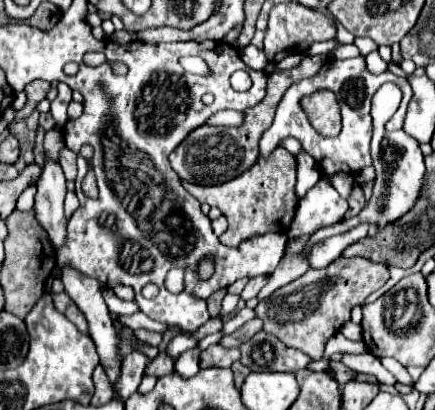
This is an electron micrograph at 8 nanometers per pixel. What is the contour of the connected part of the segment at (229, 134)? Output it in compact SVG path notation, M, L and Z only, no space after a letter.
M320 54L320 56L306 56L300 66L284 70L284 72L276 72L268 76L268 90L266 90L266 98L256 104L254 108L246 110L246 118L244 124L240 128L224 128L224 126L202 126L196 128L172 154L170 154L170 166L172 170L180 176L180 180L192 182L192 184L200 184L200 186L216 186L222 182L228 182L236 176L240 176L242 172L250 170L256 160L258 160L258 140L262 138L262 134L270 128L276 108L284 96L284 92L294 84L300 82L302 78L314 76L322 64L328 60L328 56Z

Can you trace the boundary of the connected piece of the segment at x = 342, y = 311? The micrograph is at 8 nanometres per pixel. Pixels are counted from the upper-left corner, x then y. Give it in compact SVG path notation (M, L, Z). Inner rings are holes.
M336 258L328 268L308 270L298 280L278 288L270 298L258 302L256 316L264 322L264 330L280 342L294 346L310 358L320 358L330 336L334 336L344 322L350 320L350 310L384 286L388 268L366 258Z

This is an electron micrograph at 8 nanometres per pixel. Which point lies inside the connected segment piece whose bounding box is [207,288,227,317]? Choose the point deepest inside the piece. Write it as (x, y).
(214, 302)

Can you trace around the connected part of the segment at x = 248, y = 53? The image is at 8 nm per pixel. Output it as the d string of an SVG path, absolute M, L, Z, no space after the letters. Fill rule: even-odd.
M254 44L246 46L240 56L242 56L242 60L244 60L250 68L254 68L254 70L262 70L262 60L266 60L266 56L262 54L262 50L256 48Z

